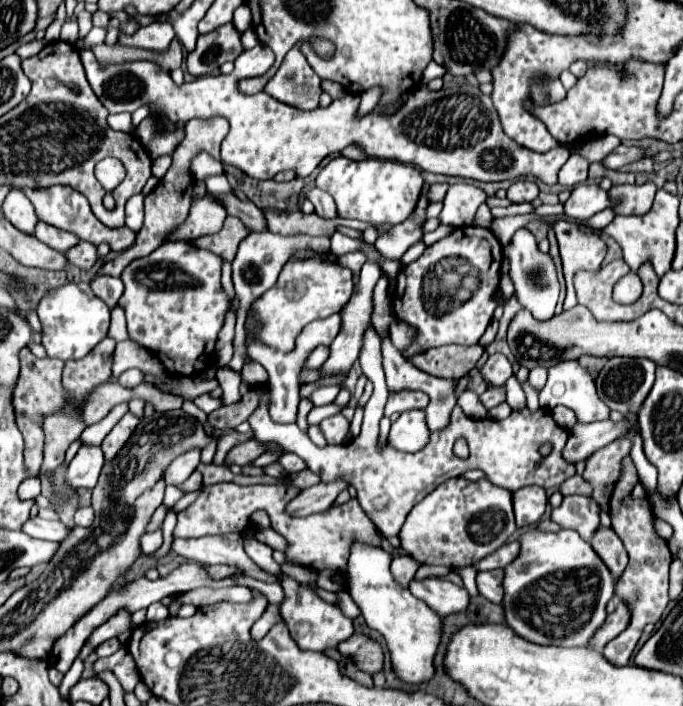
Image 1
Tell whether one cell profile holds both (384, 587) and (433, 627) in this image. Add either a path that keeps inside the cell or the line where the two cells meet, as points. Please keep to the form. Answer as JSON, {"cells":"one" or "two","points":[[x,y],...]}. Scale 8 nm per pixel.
{"cells":"one","points":[[405,614]]}

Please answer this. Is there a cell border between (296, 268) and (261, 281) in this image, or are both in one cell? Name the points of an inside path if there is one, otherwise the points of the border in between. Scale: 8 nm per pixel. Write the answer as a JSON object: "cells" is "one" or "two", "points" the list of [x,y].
{"cells":"two","points":[[246,318],[255,301],[262,297],[263,293],[272,289],[273,285],[277,284],[285,263],[292,256],[296,255]]}

